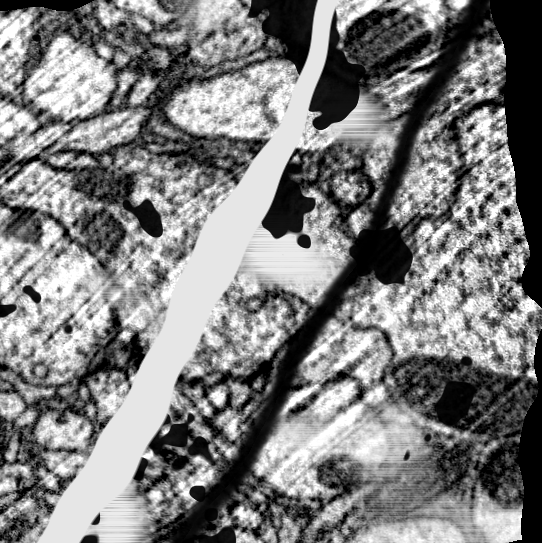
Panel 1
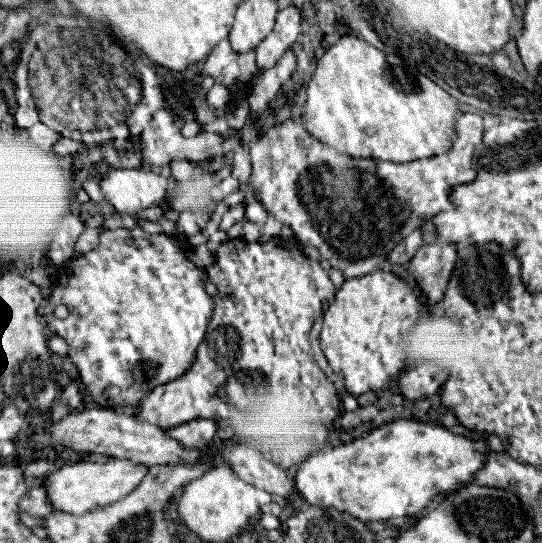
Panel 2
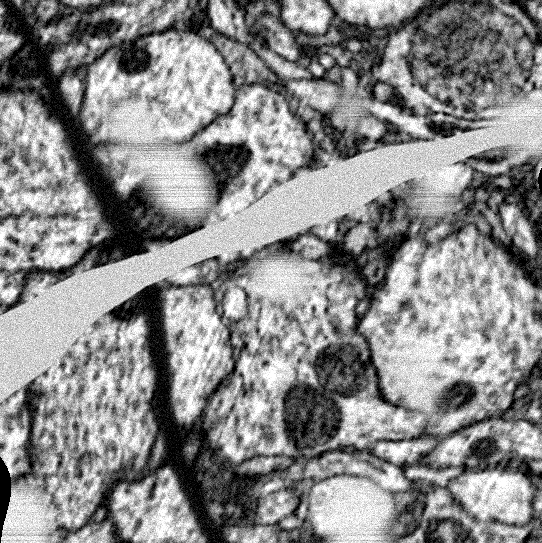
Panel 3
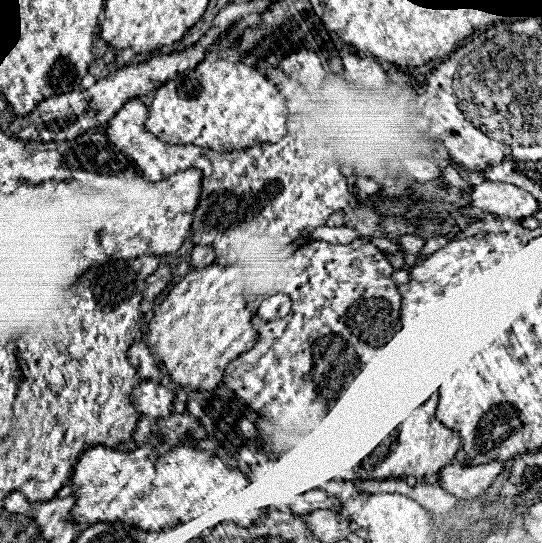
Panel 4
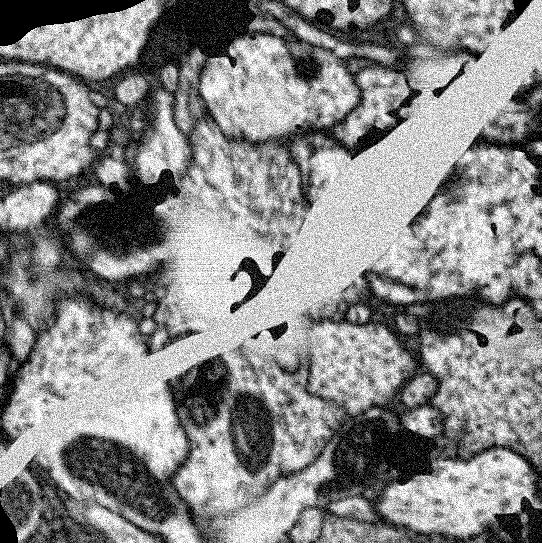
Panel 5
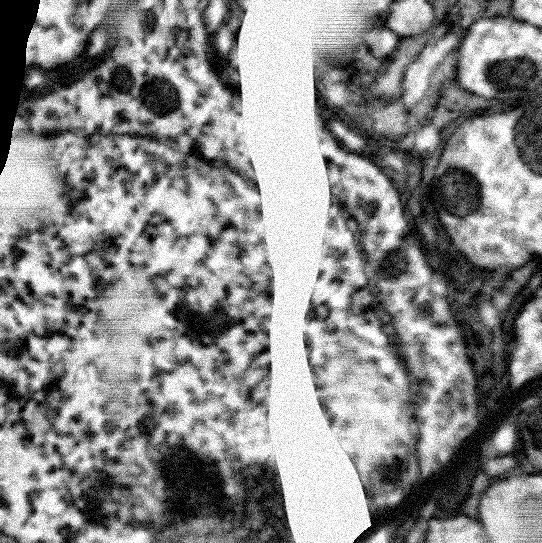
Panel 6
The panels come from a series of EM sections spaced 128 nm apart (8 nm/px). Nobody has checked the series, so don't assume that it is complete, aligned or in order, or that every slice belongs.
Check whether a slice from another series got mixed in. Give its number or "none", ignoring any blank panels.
6

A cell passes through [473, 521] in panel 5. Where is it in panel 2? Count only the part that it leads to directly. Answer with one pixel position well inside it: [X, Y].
[395, 472]

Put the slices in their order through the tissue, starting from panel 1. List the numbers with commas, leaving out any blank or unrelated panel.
1, 2, 3, 4, 5

